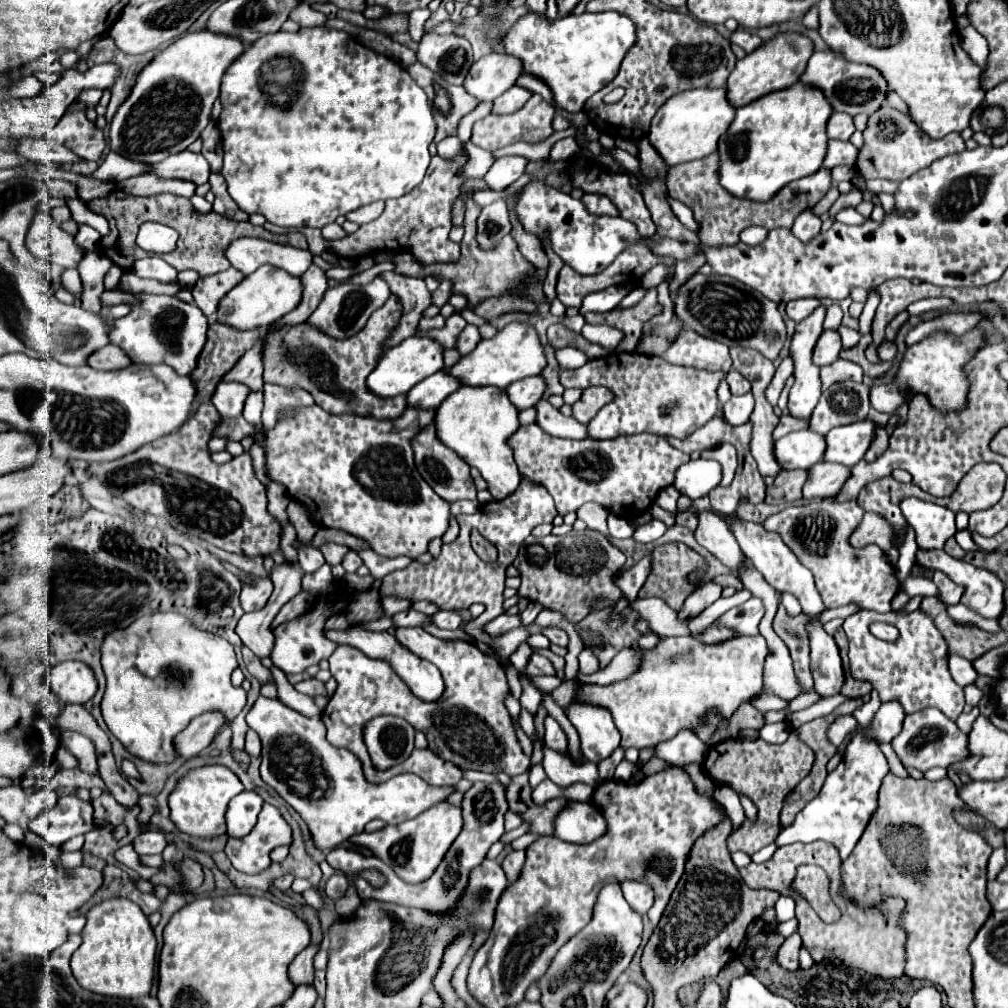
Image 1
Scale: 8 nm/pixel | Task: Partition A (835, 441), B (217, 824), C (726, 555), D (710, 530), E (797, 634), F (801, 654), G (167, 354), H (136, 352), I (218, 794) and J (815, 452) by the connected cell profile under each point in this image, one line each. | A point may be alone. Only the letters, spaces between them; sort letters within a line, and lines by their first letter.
A
B I
C D
E F
G H
J

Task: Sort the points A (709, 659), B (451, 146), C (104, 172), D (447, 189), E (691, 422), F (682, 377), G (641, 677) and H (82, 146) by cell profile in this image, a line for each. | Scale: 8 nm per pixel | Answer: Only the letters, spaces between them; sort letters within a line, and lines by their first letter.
A G
B
C
D
E F
H

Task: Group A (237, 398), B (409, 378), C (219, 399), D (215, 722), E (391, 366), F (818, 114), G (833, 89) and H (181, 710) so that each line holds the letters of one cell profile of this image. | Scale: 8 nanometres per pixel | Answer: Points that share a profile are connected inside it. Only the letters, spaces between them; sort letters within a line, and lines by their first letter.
A C
B E
D
F
G
H

